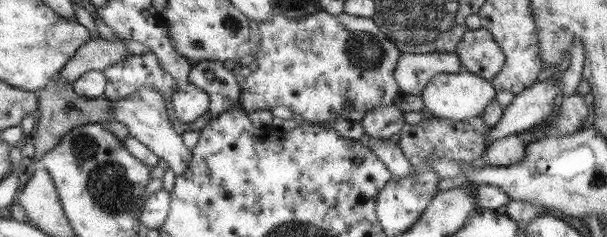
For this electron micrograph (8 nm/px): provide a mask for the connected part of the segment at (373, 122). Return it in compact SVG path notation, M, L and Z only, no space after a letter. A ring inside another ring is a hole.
M394 105L376 107L364 115L360 121L364 131L364 139L375 137L378 139L395 138L403 127L402 113Z

